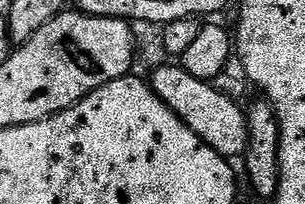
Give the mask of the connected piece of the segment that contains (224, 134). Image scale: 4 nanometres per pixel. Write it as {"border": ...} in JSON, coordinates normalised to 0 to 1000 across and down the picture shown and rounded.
{"border":[[[593,319],[511,333],[495,368],[485,368],[485,402],[492,431],[511,456],[511,475],[525,475],[525,495],[538,495],[538,515],[551,515],[551,534],[564,534],[564,554],[577,554],[577,574],[590,574],[590,593],[603,593],[603,613],[616,613],[616,632],[630,632],[630,652],[656,672],[656,691],[718,740],[738,779],[767,789],[777,784],[777,760],[780,775],[803,765],[807,725],[820,716],[807,544],[780,529],[790,520],[770,490],[734,475],[734,456],[708,441],[679,392],[630,377],[630,358],[616,358]]]}

